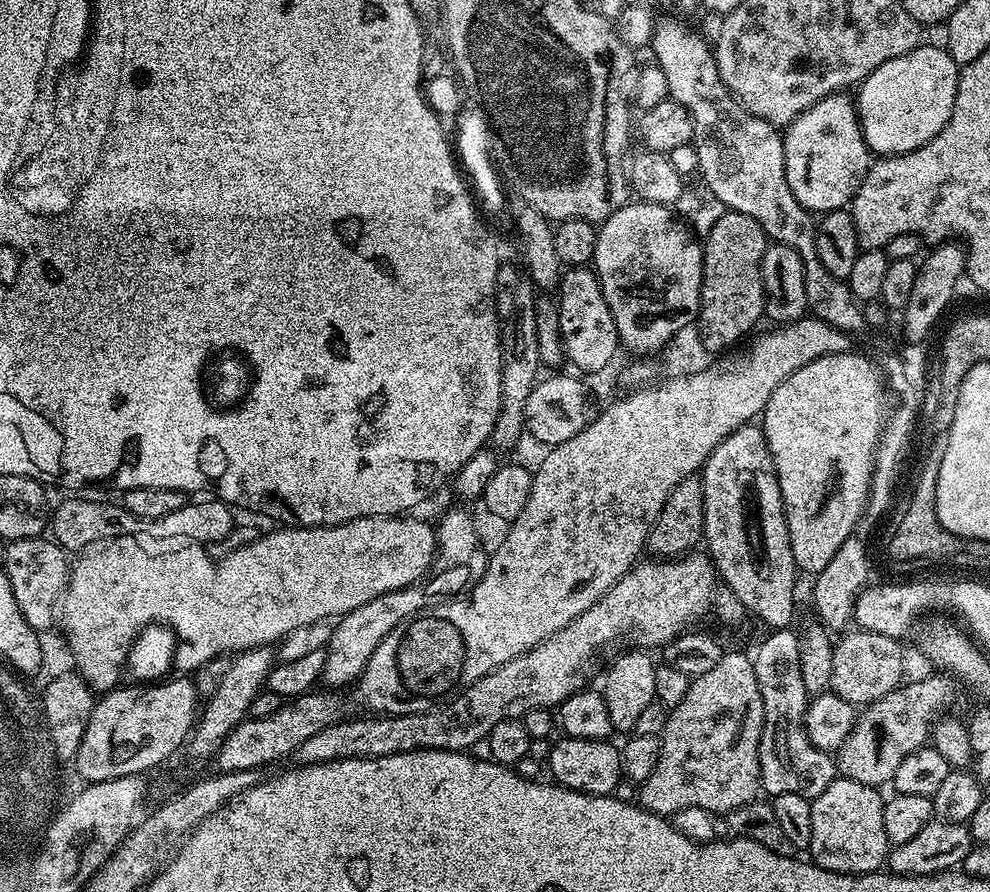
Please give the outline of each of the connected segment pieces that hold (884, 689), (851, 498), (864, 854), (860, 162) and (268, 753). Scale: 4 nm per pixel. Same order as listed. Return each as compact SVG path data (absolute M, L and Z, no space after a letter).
M848 630L841 636L834 644L831 691L854 706L867 706L901 687L905 677L900 640L863 630Z
M849 350L842 354L819 356L794 370L794 374L774 390L764 408L764 437L782 490L786 526L790 530L790 550L794 550L794 562L801 573L815 574L825 568L830 558L838 554L838 546L857 531L856 523L860 516L862 520L865 515L868 493L872 491L876 450L886 419L884 388L886 384L879 367L859 356L856 350Z
M837 778L832 781L822 794L812 801L812 817L814 818L814 834L810 845L811 863L831 872L841 872L851 876L861 876L867 872L878 872L885 867L890 845L886 838L886 826L882 826L882 810L885 797L879 796L877 789L871 784L854 782Z
M837 94L822 98L783 129L782 135L786 182L790 182L796 201L813 214L847 209L870 167L868 143L860 129L853 97Z
M309 690L302 696L281 703L280 708L270 714L270 718L245 718L238 727L230 730L228 737L216 749L215 767L222 772L233 772L264 768L275 760L287 761L292 752L298 750L302 742L306 742L306 738L311 738L313 734L318 734L318 730L326 730L326 726L345 719L344 704L338 697L331 696L328 692L316 691Z

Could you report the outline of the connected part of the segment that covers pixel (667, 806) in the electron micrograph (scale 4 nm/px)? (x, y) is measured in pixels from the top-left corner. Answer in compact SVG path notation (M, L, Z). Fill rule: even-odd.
M728 650L722 662L706 670L706 674L691 677L686 698L682 698L682 702L668 713L668 721L660 736L658 766L654 766L654 774L639 785L638 803L641 808L665 818L675 817L675 812L683 808L727 814L761 795L760 739L764 729L764 707L752 662L753 657L749 653L747 656L744 652Z

